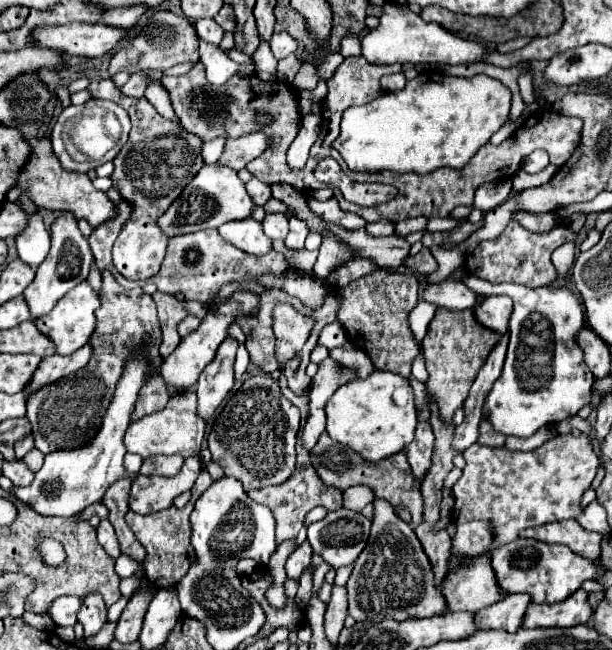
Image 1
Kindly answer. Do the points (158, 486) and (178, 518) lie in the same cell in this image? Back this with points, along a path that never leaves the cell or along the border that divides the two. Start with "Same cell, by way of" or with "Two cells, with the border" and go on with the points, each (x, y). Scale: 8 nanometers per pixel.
Two cells, with the border (130, 510), (141, 515), (152, 515), (173, 506)

